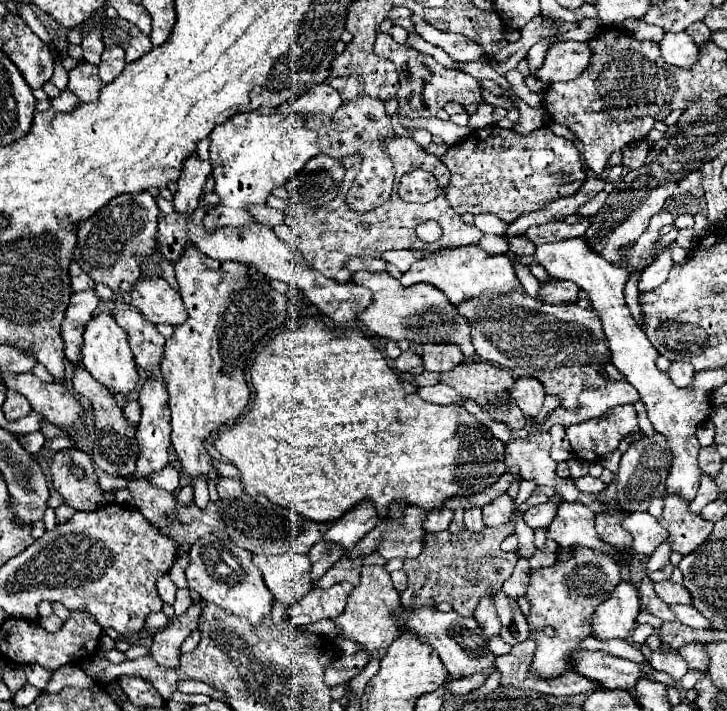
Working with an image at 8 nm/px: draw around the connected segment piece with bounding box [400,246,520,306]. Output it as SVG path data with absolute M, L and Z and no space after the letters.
M460 246L454 250L448 250L442 256L436 258L422 258L416 260L408 272L402 274L400 284L412 286L416 282L426 282L436 286L440 292L446 294L446 298L458 306L464 296L476 296L480 292L510 292L520 288L520 282L514 274L514 268L506 254L500 256L488 256L480 246Z

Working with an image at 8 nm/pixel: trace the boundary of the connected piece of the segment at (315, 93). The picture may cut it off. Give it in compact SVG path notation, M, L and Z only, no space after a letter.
M328 84L314 86L306 94L300 96L300 110L298 112L316 112L316 114L334 114L340 106L340 94Z

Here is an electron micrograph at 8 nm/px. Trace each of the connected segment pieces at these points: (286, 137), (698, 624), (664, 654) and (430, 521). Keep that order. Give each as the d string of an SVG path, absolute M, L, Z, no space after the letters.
M234 114L227 122L220 124L210 133L210 162L212 162L212 174L216 178L216 194L220 196L220 206L212 208L208 216L204 218L204 226L208 230L214 230L216 226L246 226L254 222L254 218L246 212L248 204L266 204L266 198L272 188L286 184L296 172L304 168L304 164L321 153L318 148L318 136L316 132L308 130L304 126L304 120L294 114Z
M674 604L670 606L672 612L676 614L676 620L690 626L690 628L710 628L710 622L698 614L698 610L694 606L682 606L682 604Z
M660 646L658 650L652 652L652 656L650 656L650 664L652 664L652 668L670 674L676 682L680 682L682 676L688 672L686 662L680 658L680 654L678 654L674 648L670 648L670 650L662 650L662 646Z
M440 508L440 510L430 510L428 512L428 518L424 522L424 528L428 532L442 532L442 530L448 530L450 522L452 522L452 516L454 512L452 510L446 510L446 508Z

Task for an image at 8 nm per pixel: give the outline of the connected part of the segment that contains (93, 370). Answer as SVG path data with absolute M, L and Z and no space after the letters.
M98 314L86 324L84 348L82 348L82 364L92 374L92 378L96 378L100 384L104 384L110 392L130 394L136 388L138 370L136 370L134 354L132 354L132 350L128 346L128 336L116 324L116 320L112 316L108 316L108 314Z

